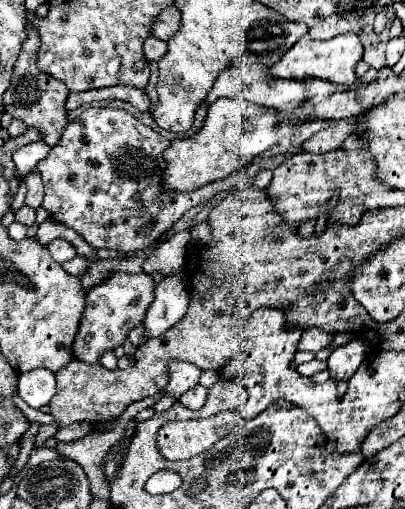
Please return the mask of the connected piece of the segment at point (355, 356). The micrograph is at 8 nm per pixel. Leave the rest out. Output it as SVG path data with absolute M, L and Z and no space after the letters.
M352 340L336 350L328 358L328 370L334 380L350 380L364 360L364 342Z

